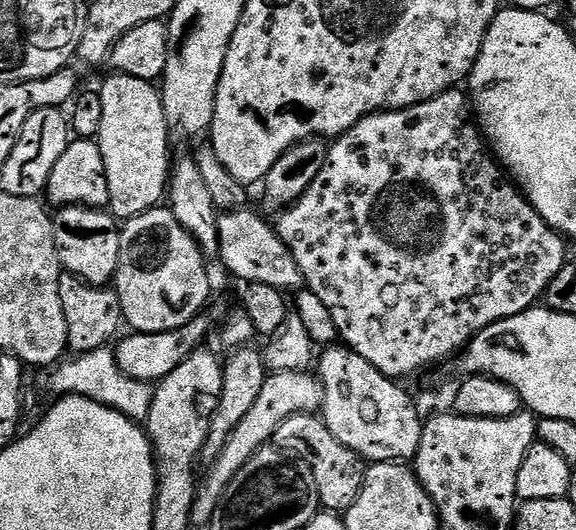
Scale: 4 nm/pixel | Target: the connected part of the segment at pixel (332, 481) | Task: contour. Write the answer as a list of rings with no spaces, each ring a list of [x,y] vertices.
[[[312,412],[292,414],[292,418],[280,422],[272,444],[281,452],[309,466],[312,470],[312,478],[316,482],[318,502],[323,509],[335,514],[344,514],[352,506],[352,502],[356,502],[366,477],[367,461],[363,460],[360,454],[356,454],[356,450],[348,450],[344,442],[336,439],[332,430],[328,430],[326,421],[321,415]]]

